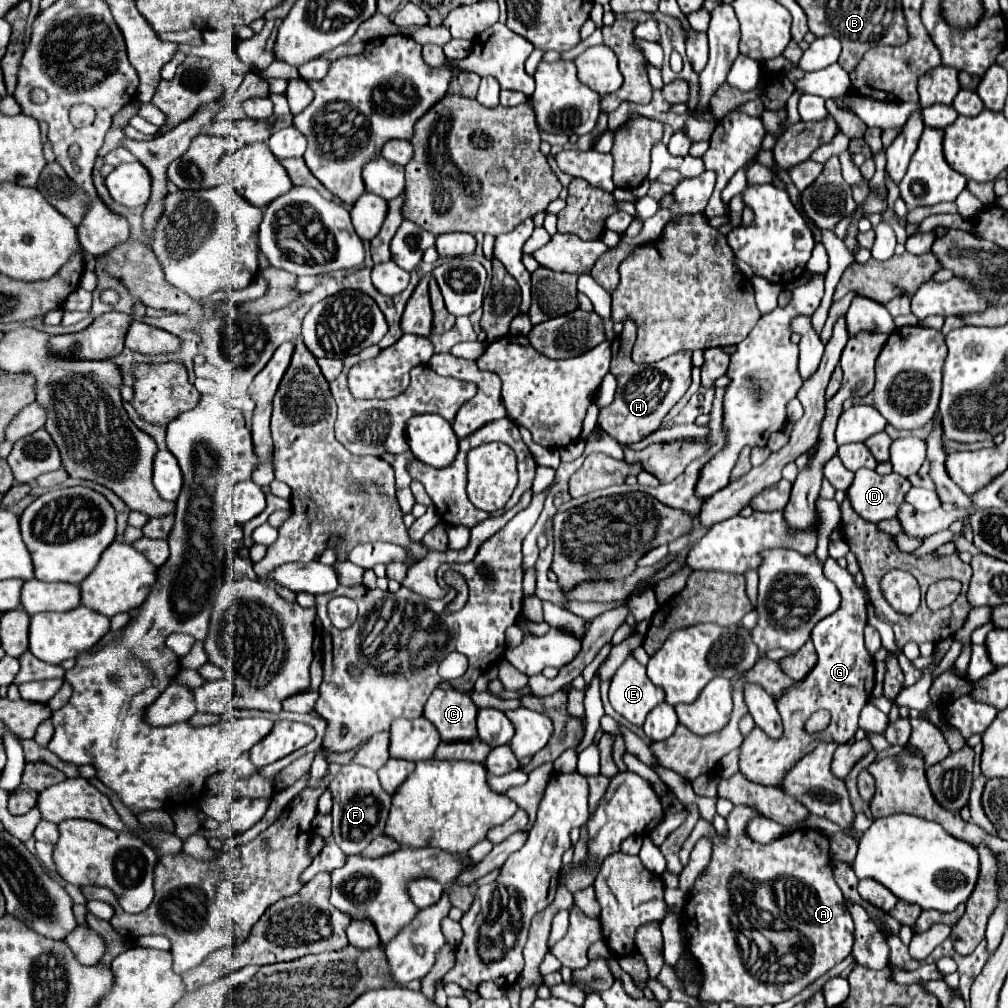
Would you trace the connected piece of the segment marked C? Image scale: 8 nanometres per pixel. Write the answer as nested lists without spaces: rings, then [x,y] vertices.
[[[435,688],[425,704],[423,716],[437,728],[443,742],[461,742],[477,736],[477,706],[469,694]]]

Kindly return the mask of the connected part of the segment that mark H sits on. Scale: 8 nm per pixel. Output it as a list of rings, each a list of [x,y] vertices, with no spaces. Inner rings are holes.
[[[632,321],[623,323],[623,330],[613,342],[611,374],[617,378],[615,398],[609,406],[599,410],[599,426],[621,444],[641,442],[645,436],[655,432],[667,412],[679,402],[679,398],[691,386],[691,352],[681,352],[677,358],[667,358],[657,364],[635,364],[631,360],[631,348],[635,342],[637,327]]]

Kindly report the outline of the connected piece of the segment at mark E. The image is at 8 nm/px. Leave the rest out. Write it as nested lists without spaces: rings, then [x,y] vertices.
[[[633,654],[615,672],[609,688],[609,702],[615,712],[635,726],[643,726],[647,714],[665,700],[665,692],[655,686]]]

